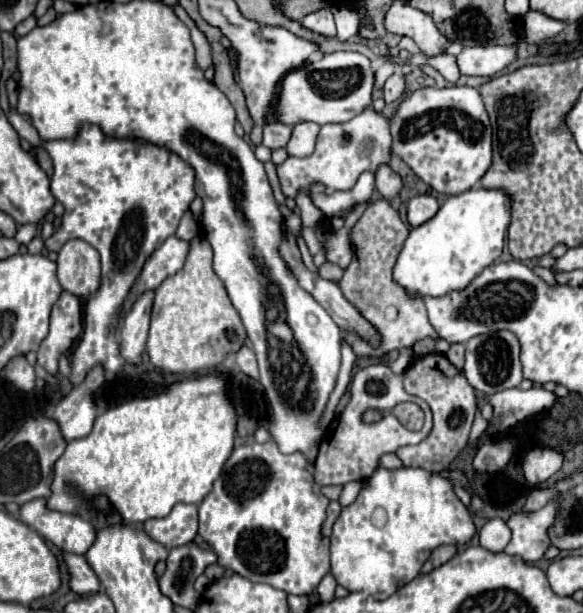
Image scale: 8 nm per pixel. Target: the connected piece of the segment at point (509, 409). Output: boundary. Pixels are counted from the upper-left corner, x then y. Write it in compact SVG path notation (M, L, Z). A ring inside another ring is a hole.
M534 386L530 390L520 390L520 388L510 388L496 392L492 396L486 396L486 402L494 406L494 416L490 420L490 434L506 432L514 424L522 422L530 414L550 410L556 404L556 394L548 392L540 386Z

